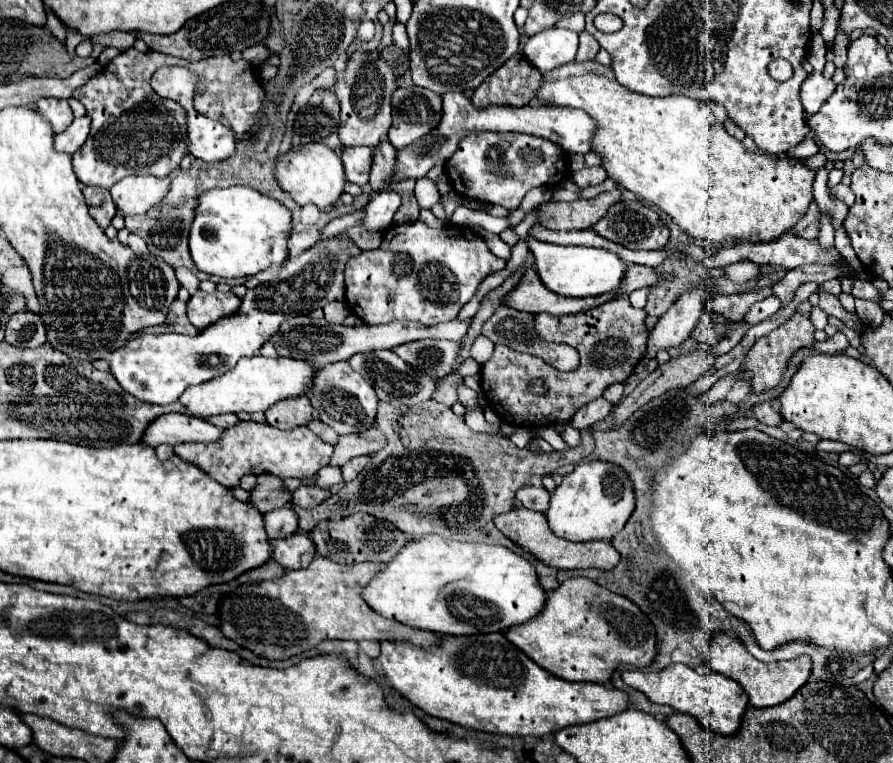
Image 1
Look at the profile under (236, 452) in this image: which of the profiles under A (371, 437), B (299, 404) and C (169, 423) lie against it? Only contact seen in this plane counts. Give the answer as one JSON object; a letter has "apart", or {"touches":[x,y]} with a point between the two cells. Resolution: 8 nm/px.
{"A":{"touches":[331,455]},"B":{"touches":[285,429]},"C":{"touches":[201,442]}}

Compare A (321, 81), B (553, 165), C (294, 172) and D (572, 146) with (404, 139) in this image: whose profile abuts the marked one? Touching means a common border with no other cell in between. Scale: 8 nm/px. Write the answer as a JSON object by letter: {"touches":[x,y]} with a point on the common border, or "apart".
{"A":"apart","B":"apart","C":"apart","D":{"touches":[431,131]}}

